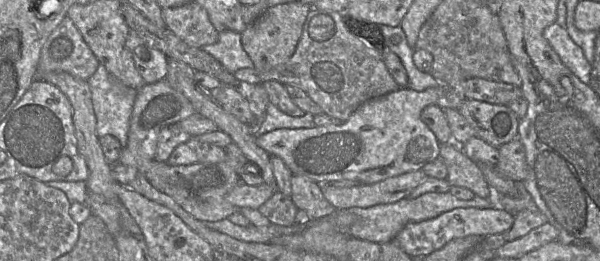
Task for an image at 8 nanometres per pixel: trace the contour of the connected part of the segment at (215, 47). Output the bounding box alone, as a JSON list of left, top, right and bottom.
[201,30,255,73]

